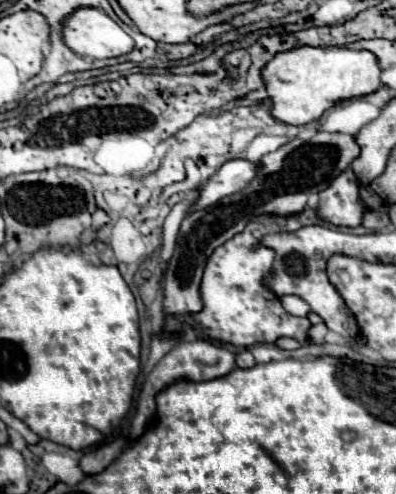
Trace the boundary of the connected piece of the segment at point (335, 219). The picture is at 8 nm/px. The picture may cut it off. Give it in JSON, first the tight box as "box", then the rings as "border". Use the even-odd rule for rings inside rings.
{"box":[318,169,366,227],"border":[[[352,169],[340,173],[330,187],[320,191],[318,215],[332,225],[358,227],[362,223],[364,211],[366,209],[360,205],[358,195],[358,179]]]}

